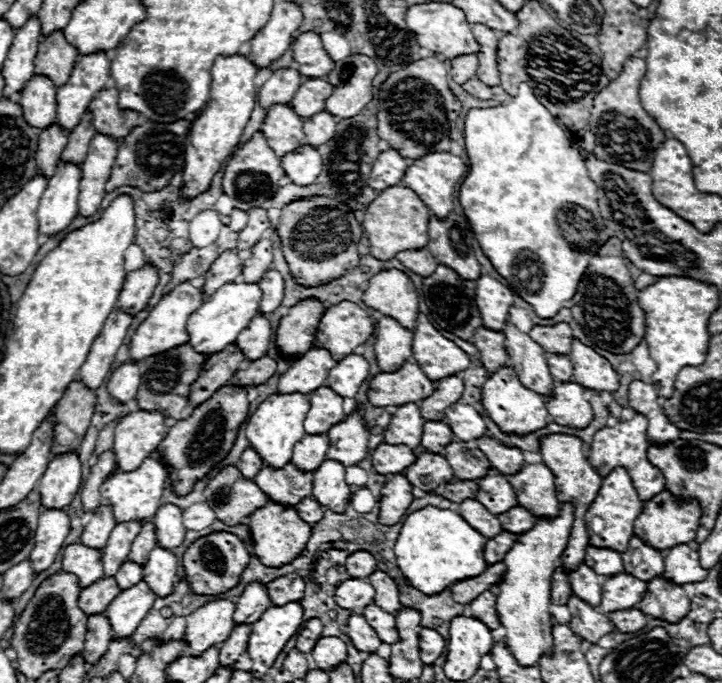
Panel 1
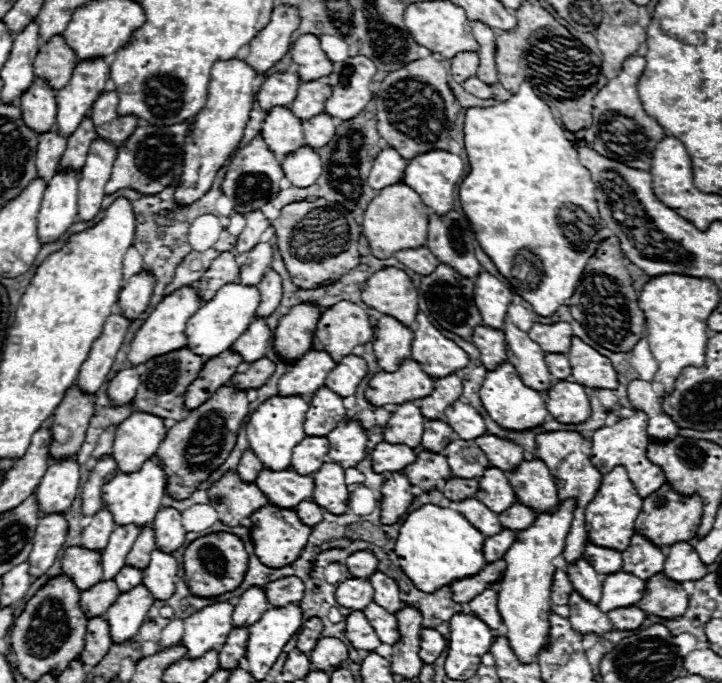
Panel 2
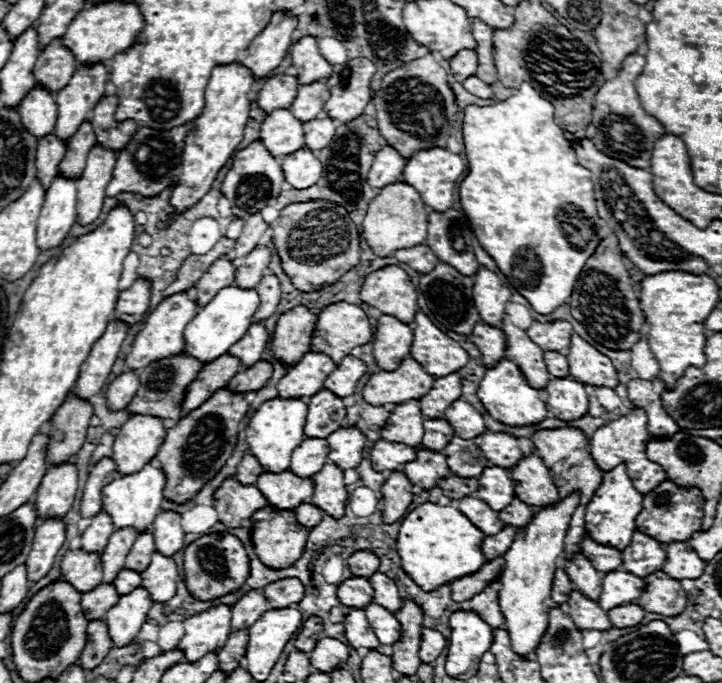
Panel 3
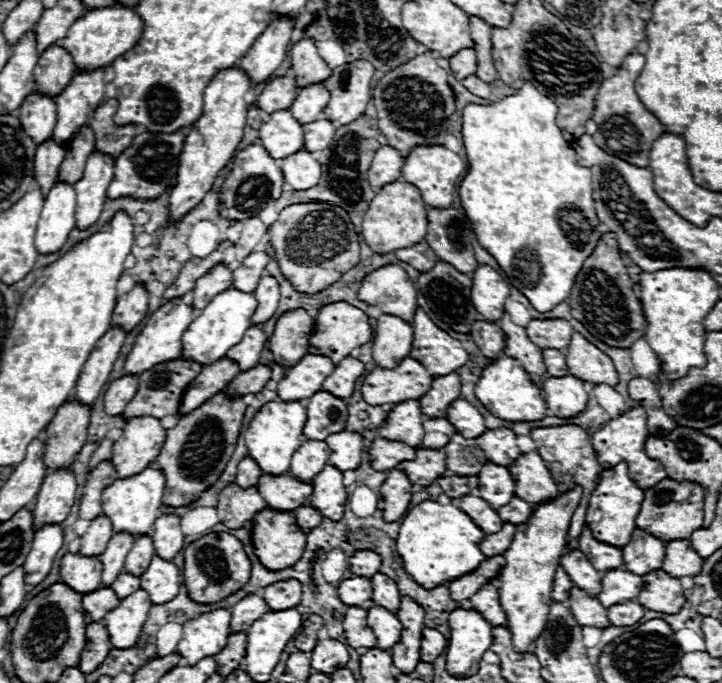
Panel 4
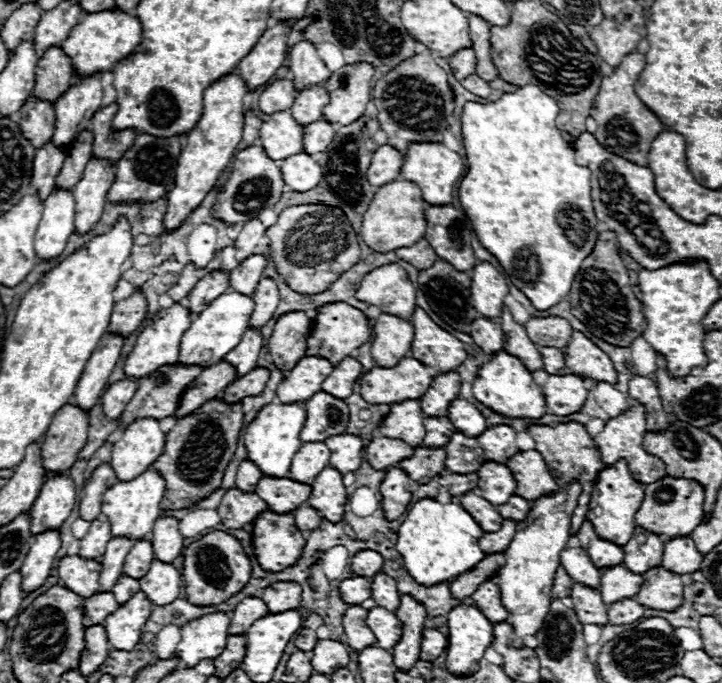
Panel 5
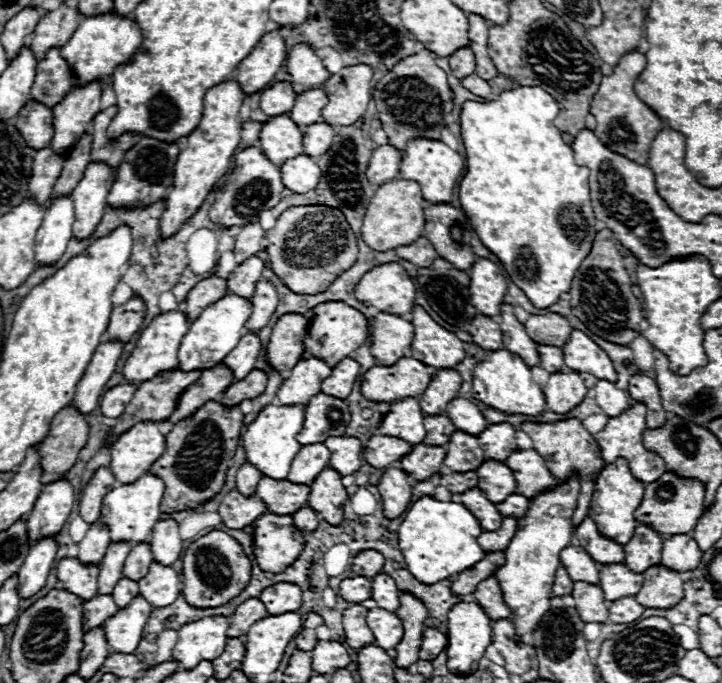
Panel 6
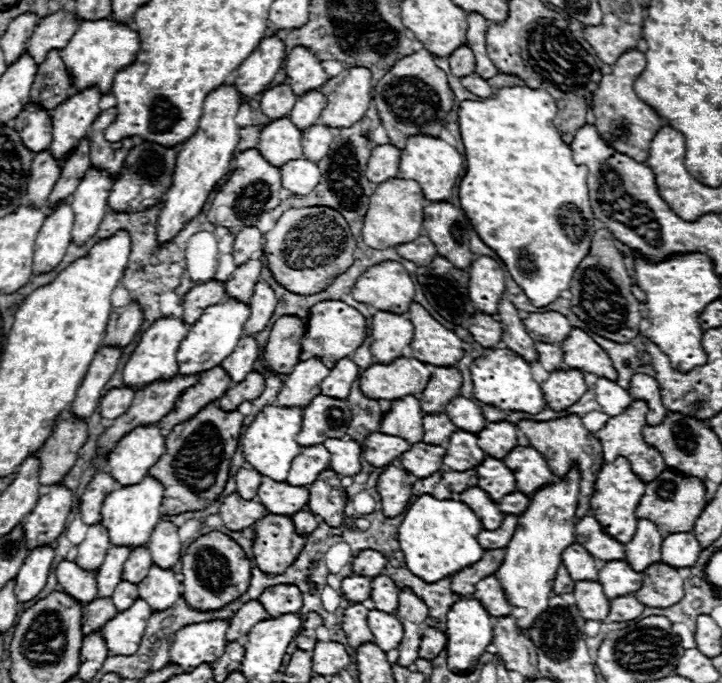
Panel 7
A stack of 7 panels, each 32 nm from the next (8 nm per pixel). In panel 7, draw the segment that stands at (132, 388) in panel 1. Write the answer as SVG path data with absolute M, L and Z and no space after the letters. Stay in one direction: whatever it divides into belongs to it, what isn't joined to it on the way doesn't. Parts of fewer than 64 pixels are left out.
M114 388L100 400L100 416L106 420L116 420L122 416L134 398L134 390L130 388Z

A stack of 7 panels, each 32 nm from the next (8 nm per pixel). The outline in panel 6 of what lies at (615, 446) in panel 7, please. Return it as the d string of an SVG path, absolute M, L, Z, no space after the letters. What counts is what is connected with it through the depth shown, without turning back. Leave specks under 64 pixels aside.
M636 402L632 404L628 410L624 410L620 416L614 416L608 420L608 424L604 426L604 430L600 430L594 438L600 446L600 452L602 452L602 460L606 464L614 462L616 458L626 458L628 464L630 464L630 470L632 474L642 480L642 482L654 482L658 480L658 476L662 476L666 472L666 464L664 460L656 454L656 452L648 452L642 444L642 432L646 428L646 404L642 402Z

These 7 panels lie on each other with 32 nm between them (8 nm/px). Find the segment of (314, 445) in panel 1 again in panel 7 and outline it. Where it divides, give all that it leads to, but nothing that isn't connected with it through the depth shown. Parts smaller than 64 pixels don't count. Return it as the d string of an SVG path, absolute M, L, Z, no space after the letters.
M322 444L302 448L302 452L294 458L288 482L294 486L308 488L310 484L314 484L318 474L328 468L328 464L330 464L330 452Z

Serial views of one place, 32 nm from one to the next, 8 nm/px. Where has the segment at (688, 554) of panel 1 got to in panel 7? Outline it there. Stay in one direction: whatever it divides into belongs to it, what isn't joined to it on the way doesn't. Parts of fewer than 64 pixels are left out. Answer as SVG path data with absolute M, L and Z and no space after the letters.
M692 532L684 534L668 534L662 542L662 562L680 568L692 566L700 554L700 544Z

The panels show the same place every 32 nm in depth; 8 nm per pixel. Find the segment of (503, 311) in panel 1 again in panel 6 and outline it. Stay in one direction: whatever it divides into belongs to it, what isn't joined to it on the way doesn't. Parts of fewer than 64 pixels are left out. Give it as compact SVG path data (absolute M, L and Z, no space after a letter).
M478 258L470 268L470 302L480 314L498 316L506 296L506 278L488 258Z

